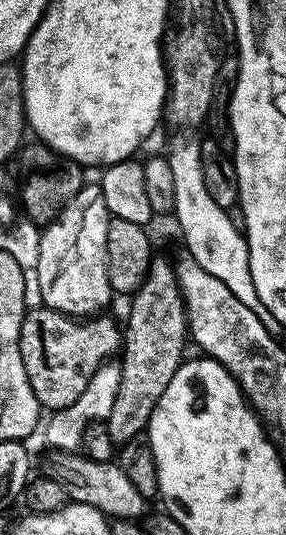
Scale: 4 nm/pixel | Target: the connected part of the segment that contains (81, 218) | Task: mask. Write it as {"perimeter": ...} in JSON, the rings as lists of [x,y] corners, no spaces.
{"perimeter":[[[86,183],[76,195],[57,212],[57,217],[44,226],[39,237],[39,291],[42,302],[50,309],[58,309],[70,315],[94,314],[100,305],[105,305],[111,298],[109,280],[107,279],[107,227],[109,212],[97,183]]]}

